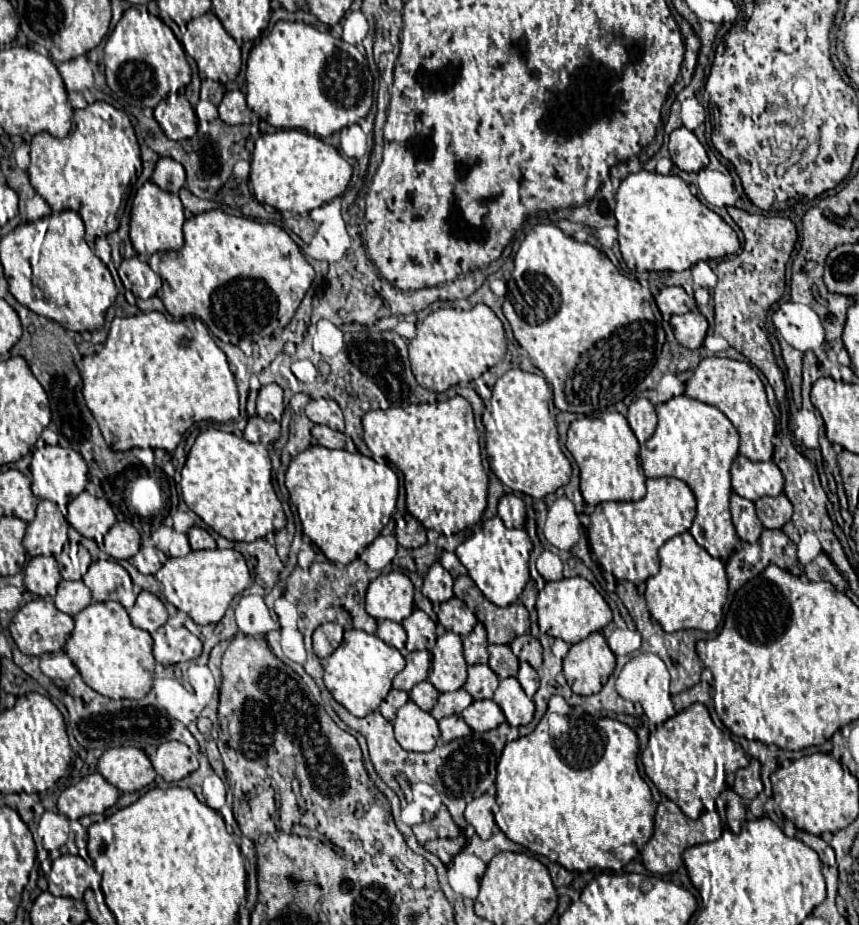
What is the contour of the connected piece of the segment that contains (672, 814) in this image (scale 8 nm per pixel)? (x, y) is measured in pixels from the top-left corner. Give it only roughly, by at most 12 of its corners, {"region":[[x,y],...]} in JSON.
{"region":[[663,799],[643,865],[669,875],[683,865],[687,845],[717,840],[716,810],[689,819]]}

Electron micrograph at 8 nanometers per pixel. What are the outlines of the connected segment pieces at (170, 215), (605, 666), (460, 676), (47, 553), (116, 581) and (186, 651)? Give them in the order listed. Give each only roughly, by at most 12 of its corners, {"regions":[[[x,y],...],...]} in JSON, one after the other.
{"regions":[[[153,181],[137,189],[129,237],[137,255],[183,247],[183,205]],[[601,633],[571,645],[563,675],[577,695],[599,693],[615,657]],[[457,633],[431,649],[429,683],[445,693],[465,685],[467,663]],[[51,501],[37,505],[23,547],[57,557],[69,524]],[[117,561],[91,563],[83,583],[95,603],[135,603],[131,577]],[[185,627],[153,633],[153,655],[165,667],[197,659],[201,639]]]}

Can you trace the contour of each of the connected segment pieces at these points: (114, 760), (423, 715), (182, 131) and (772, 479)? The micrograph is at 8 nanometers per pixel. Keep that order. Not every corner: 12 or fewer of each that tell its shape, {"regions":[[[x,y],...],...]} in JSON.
{"regions":[[[137,747],[101,755],[97,771],[121,793],[153,783],[155,769]],[[407,701],[393,723],[405,751],[431,751],[437,721]],[[183,95],[155,107],[155,119],[173,141],[197,133],[197,117]],[[737,455],[731,465],[733,491],[757,501],[783,491],[773,461],[755,463]]]}

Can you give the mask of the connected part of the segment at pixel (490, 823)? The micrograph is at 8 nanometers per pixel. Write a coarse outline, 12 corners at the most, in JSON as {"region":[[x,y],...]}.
{"region":[[485,793],[465,809],[465,821],[481,839],[495,827],[495,797]]}

